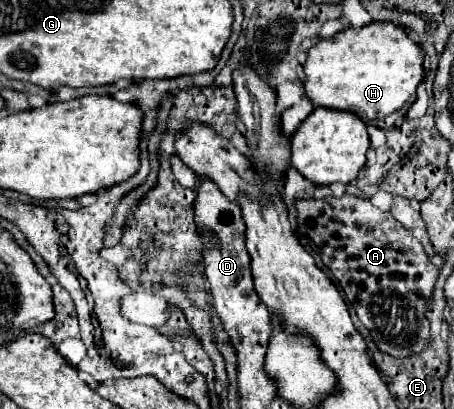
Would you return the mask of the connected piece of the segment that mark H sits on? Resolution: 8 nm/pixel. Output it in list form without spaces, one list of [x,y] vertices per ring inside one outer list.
[[[372,21],[360,29],[346,29],[310,47],[304,63],[304,89],[314,107],[366,115],[368,121],[392,113],[406,115],[422,81],[422,55],[400,25]]]

